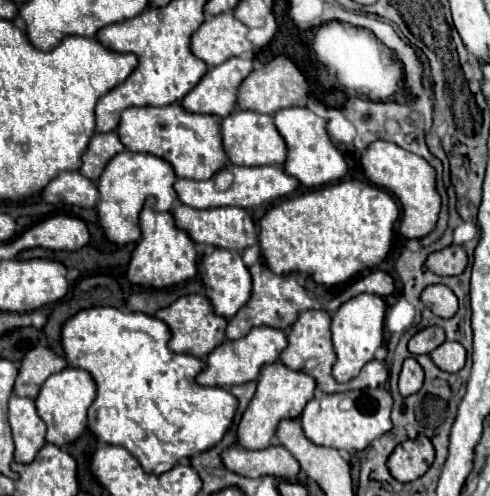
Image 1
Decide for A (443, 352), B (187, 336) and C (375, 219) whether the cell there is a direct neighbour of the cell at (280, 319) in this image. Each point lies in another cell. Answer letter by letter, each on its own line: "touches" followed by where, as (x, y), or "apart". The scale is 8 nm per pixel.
A: apart
B: touches (225, 329)
C: touches (276, 273)

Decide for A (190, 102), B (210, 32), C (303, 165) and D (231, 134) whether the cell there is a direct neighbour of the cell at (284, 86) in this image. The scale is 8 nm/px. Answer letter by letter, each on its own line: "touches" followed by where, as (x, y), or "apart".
A: touches (241, 84)
B: apart
C: touches (290, 107)
D: touches (257, 111)

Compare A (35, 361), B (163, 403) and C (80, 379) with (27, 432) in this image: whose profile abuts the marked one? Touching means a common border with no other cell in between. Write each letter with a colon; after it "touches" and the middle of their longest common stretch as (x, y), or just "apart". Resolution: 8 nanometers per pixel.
A: touches (23, 396)
B: apart
C: touches (41, 419)

